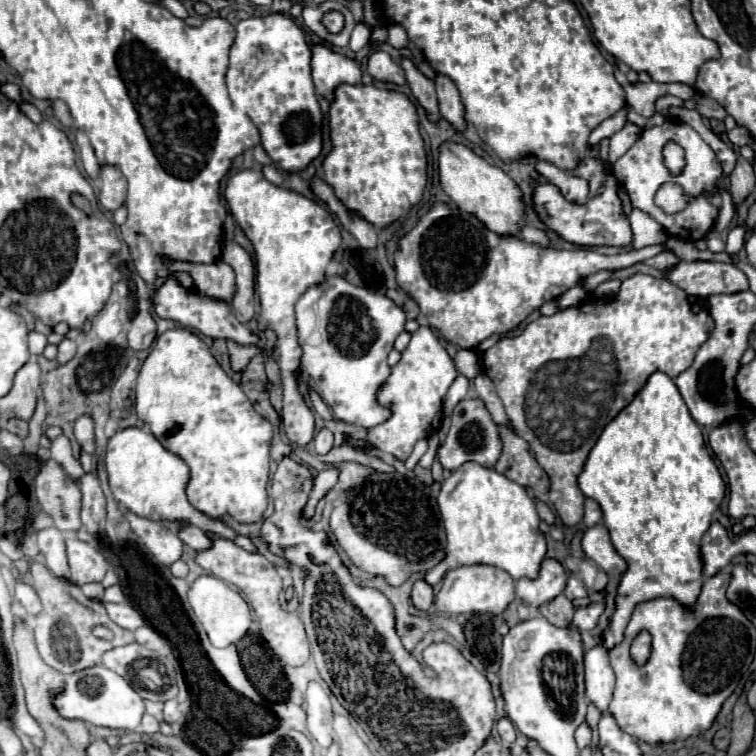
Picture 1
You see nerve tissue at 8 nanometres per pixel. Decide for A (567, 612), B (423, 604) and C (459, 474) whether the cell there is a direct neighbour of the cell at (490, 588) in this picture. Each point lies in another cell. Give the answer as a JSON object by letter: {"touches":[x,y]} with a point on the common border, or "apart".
{"A":"apart","B":{"touches":[433,599]},"C":{"touches":[488,564]}}

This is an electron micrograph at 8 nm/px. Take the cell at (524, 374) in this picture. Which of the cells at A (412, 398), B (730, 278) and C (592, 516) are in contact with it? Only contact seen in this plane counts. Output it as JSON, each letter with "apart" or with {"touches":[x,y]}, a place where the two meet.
{"A":"apart","B":{"touches":[682,288]},"C":{"touches":[583,510]}}

